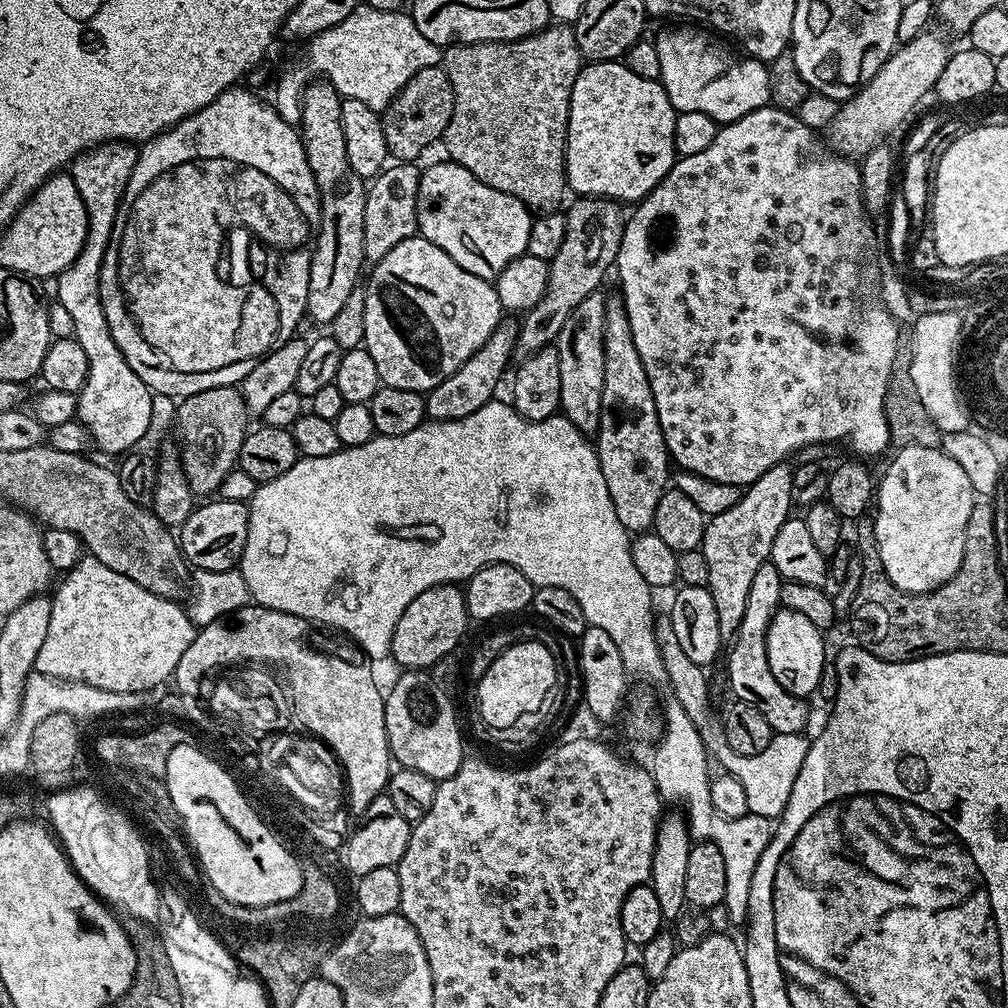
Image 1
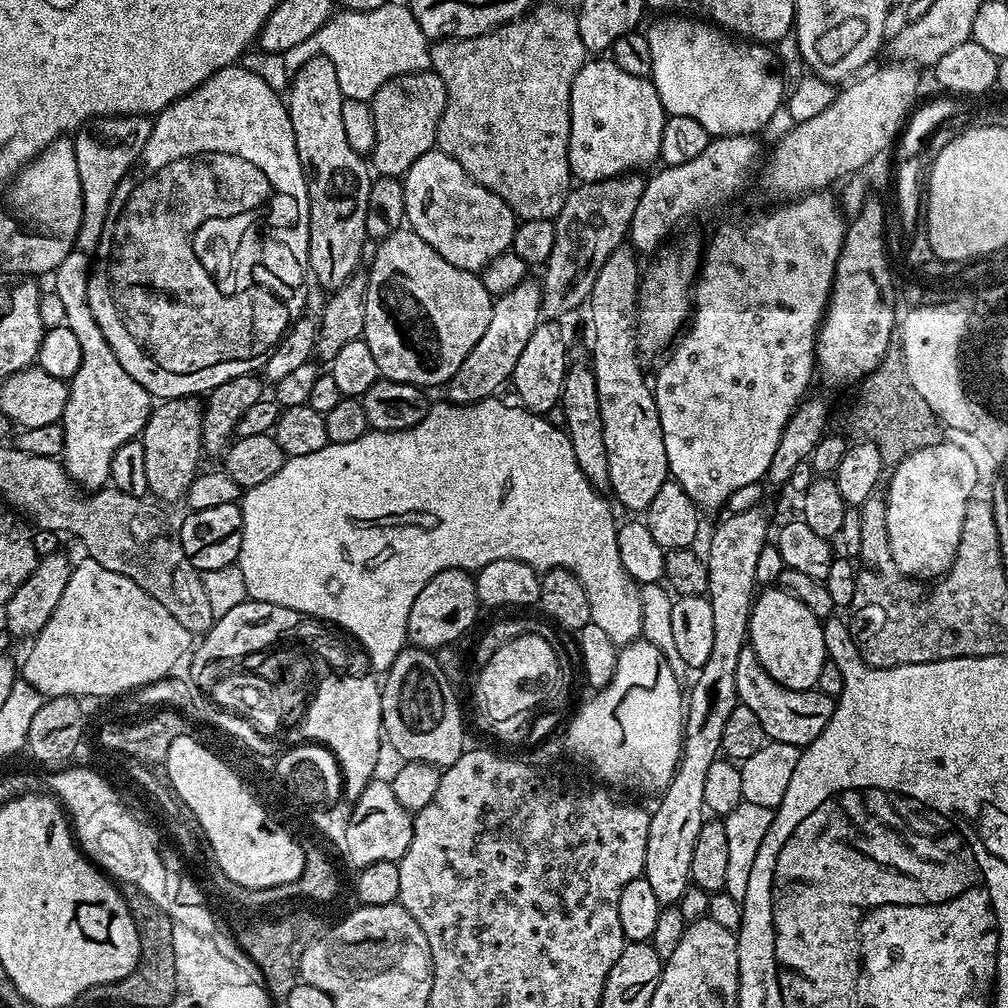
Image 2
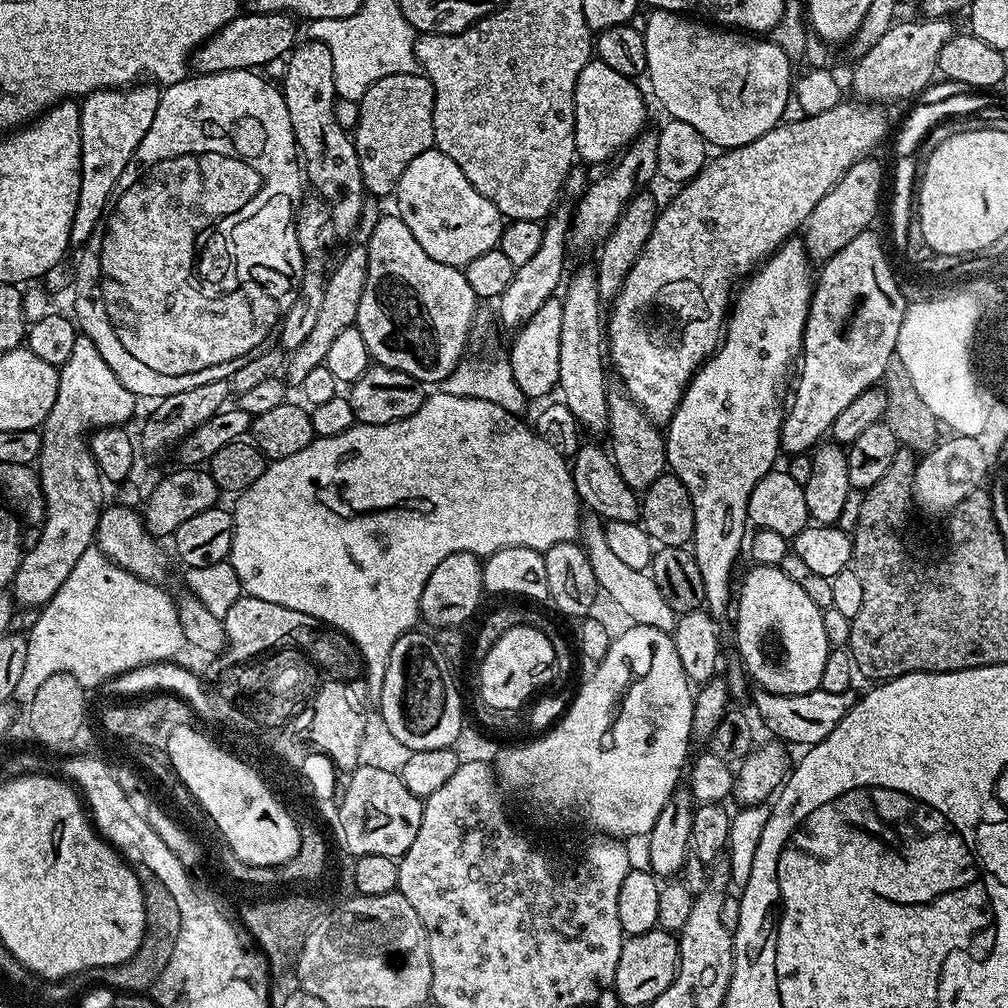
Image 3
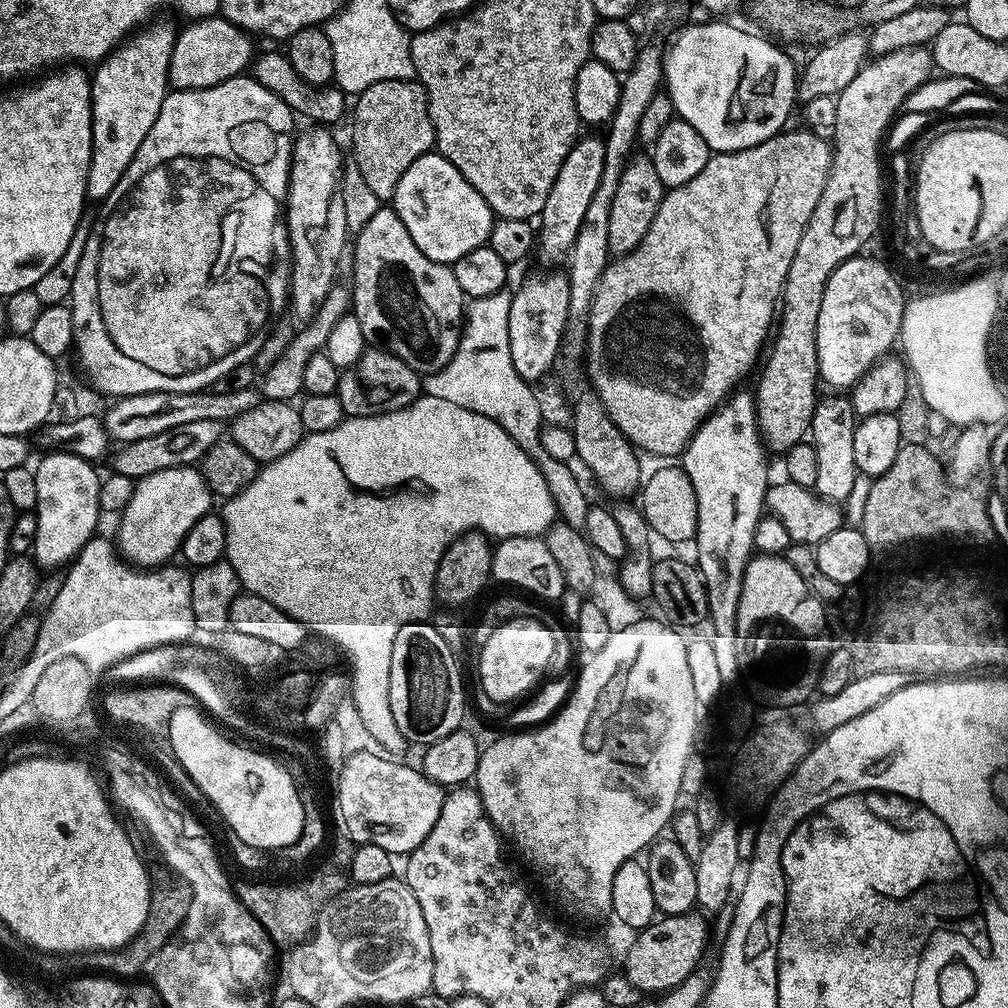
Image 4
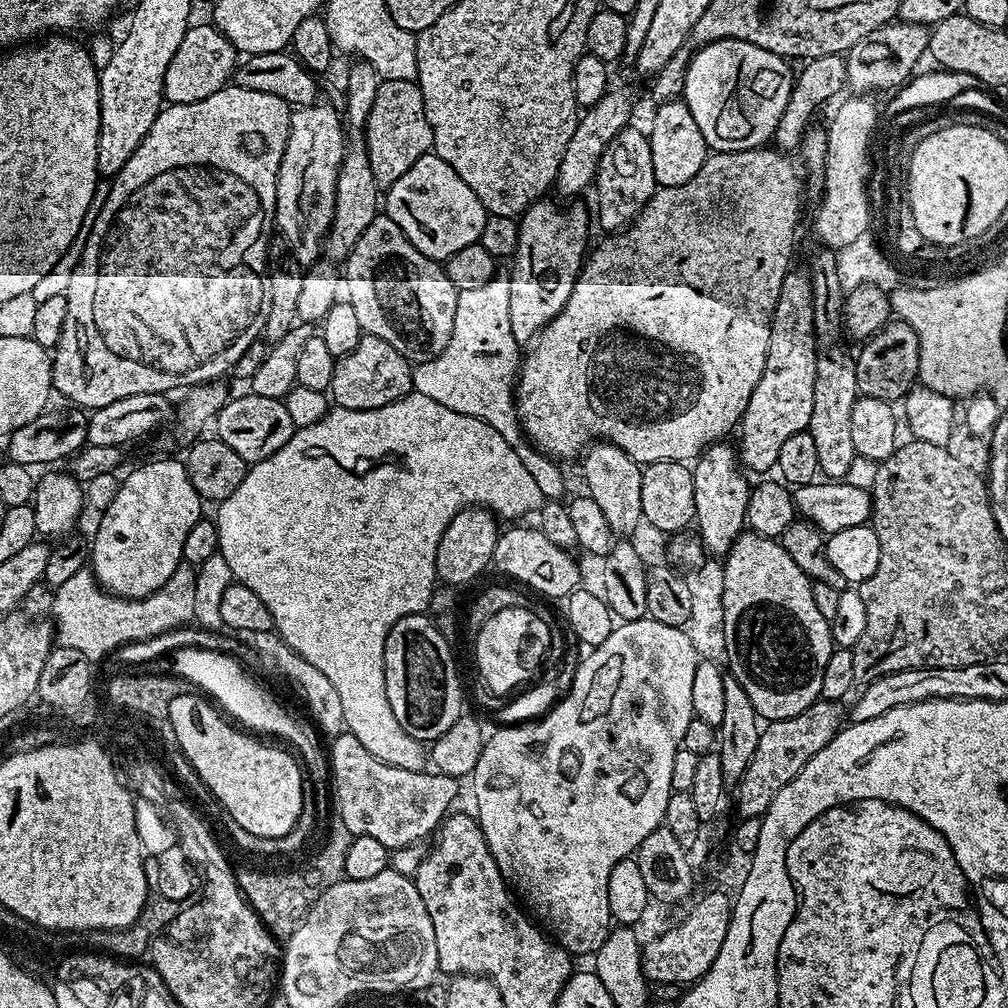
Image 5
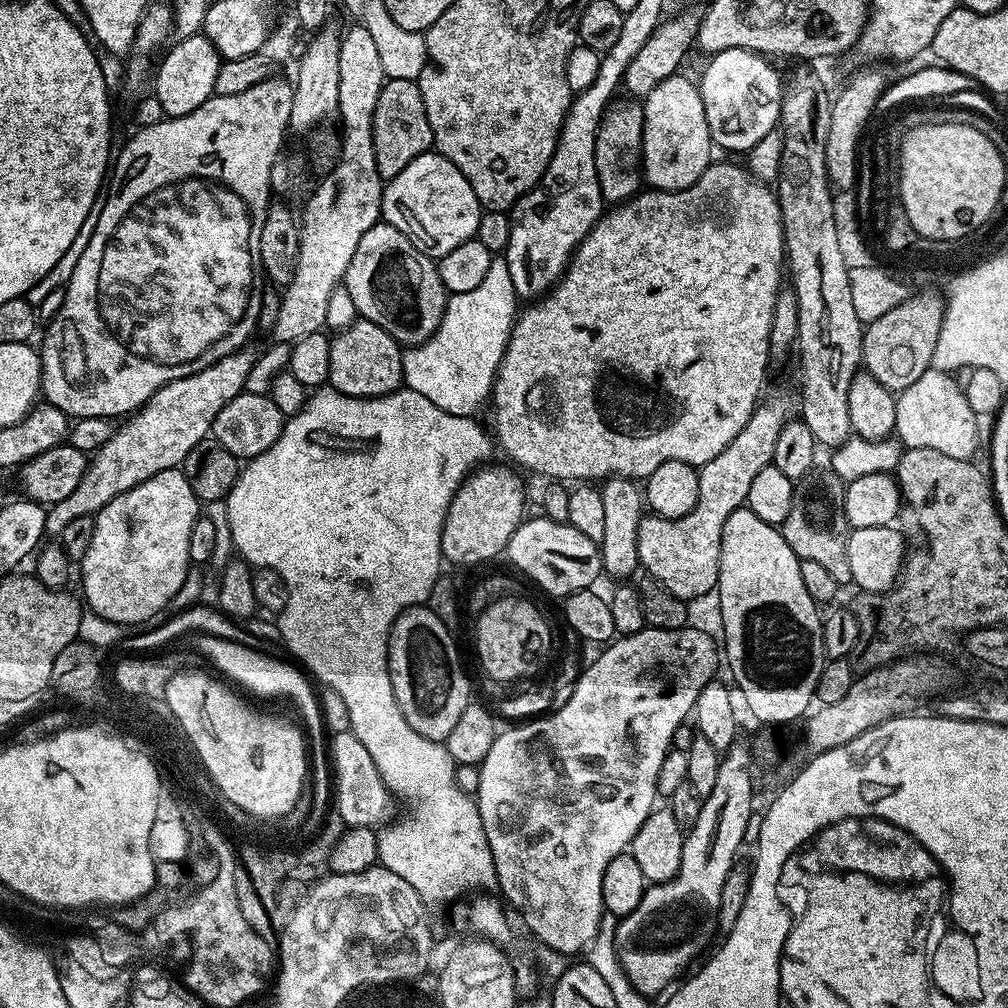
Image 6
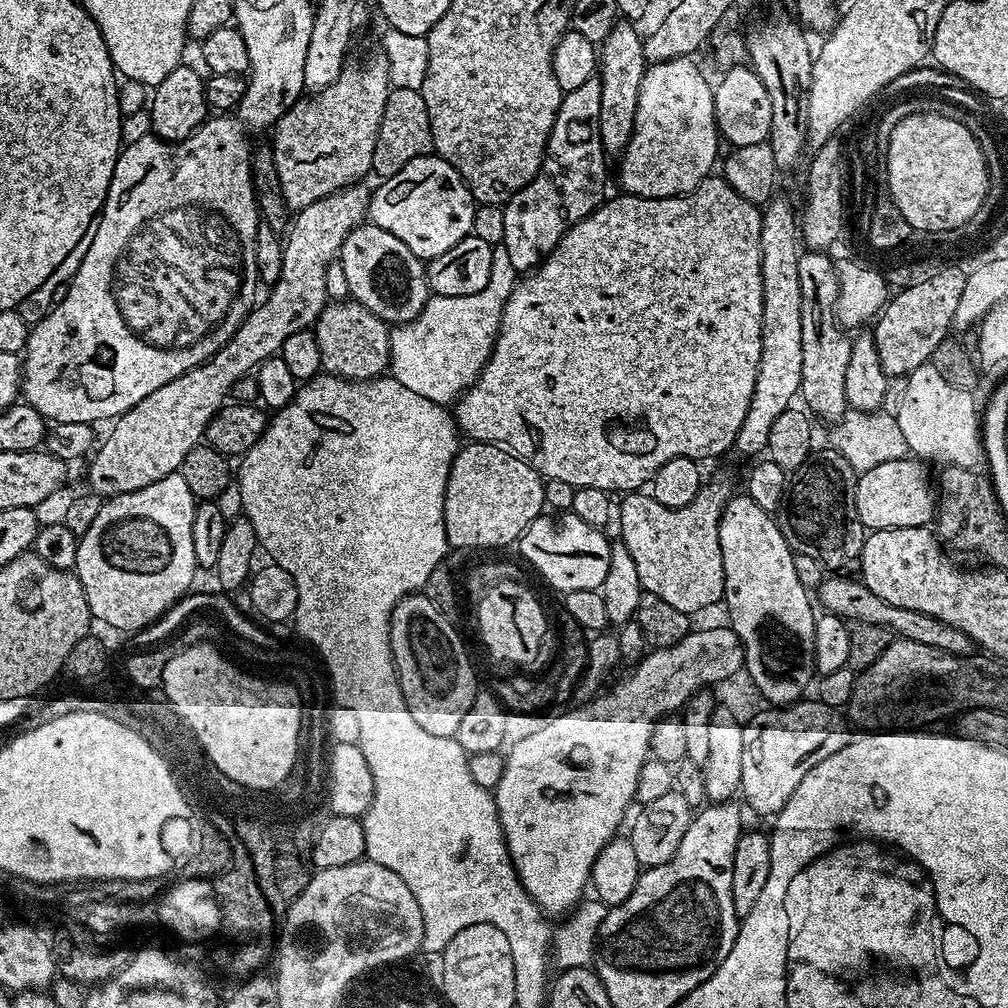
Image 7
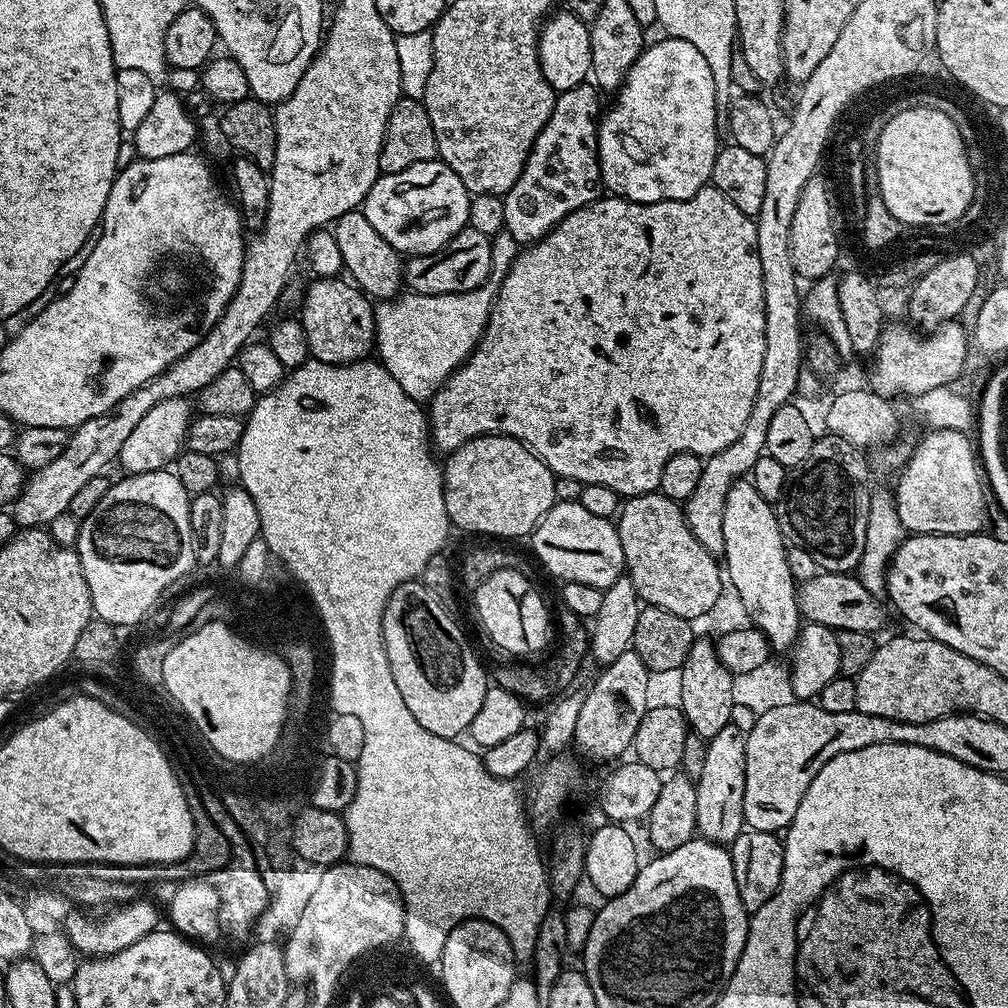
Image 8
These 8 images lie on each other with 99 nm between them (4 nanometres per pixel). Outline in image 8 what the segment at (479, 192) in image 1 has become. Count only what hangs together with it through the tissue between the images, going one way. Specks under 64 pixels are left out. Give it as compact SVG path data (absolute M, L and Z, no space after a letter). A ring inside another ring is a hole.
M437 158L379 175L363 201L362 211L370 226L374 226L392 248L409 258L443 250L459 231L469 227L469 199L462 178Z

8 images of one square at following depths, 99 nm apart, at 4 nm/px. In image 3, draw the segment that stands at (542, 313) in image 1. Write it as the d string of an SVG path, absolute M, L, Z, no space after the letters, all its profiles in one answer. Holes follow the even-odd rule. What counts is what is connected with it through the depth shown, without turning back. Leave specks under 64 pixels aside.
M656 130L641 132L637 139L619 153L618 159L607 169L609 172L605 176L598 177L593 184L591 181L585 187L583 194L575 201L576 209L573 207L570 212L572 224L568 227L568 242L573 253L599 249L610 230L614 230L625 206L638 193L645 191L652 179L657 179L659 137L659 131Z

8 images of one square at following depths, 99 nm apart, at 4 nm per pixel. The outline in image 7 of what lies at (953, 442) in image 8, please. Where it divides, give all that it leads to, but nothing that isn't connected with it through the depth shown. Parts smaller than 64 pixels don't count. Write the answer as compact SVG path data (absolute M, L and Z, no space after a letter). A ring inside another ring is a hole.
M905 458L896 461L883 462L874 466L869 472L859 473L856 477L856 509L858 518L865 529L877 528L923 528L933 523L938 512L938 496L934 484L928 481L928 472L916 458Z

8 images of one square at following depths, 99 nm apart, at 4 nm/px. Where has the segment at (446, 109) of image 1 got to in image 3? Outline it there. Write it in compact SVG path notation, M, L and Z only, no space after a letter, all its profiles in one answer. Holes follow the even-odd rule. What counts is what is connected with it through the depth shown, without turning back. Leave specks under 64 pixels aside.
M415 72L414 74L390 74L386 78L378 78L378 82L374 82L374 86L370 86L370 90L366 90L366 94L360 100L360 113L358 114L358 122L354 129L354 143L356 145L356 153L358 154L358 166L362 170L362 182L365 189L369 193L372 192L376 196L391 197L395 193L398 182L402 178L402 174L406 170L406 166L410 166L410 162L414 162L414 158L418 158L418 154L429 151L435 145L434 138L434 86L428 81L428 77Z

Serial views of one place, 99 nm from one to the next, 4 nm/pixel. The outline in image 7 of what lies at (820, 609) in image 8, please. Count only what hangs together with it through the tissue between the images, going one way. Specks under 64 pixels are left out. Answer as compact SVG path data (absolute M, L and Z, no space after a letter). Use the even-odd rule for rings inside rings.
M844 574L829 575L821 581L818 587L818 593L820 593L820 600L818 596L819 607L821 604L821 609L823 609L824 612L833 612L835 616L841 616L844 620L877 624L879 628L886 628L889 633L895 634L897 637L913 640L914 642L922 642L922 646L934 646L946 654L954 654L955 656L973 655L974 645L972 639L962 630L958 630L954 626L950 626L936 618L930 618L930 614L918 614L918 610L906 610L902 606L890 606L890 602L878 598L878 594L871 592L859 579L847 580Z

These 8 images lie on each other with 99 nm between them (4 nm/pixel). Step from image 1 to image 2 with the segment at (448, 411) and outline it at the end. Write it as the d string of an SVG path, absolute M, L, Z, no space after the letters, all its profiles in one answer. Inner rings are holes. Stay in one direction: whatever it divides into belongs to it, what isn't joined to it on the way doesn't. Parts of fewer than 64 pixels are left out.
M535 279L522 281L514 290L495 297L492 301L490 326L482 333L482 338L474 342L474 350L462 358L462 366L448 380L447 399L453 404L473 404L497 395L496 392L503 384L507 385L512 379L514 366L518 366L518 358L530 342L530 334L542 323L542 287Z

